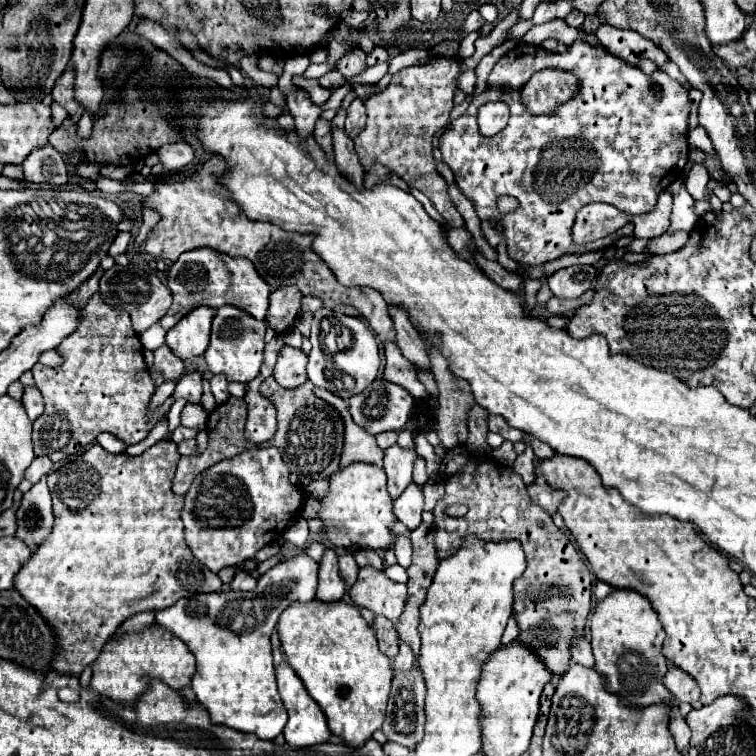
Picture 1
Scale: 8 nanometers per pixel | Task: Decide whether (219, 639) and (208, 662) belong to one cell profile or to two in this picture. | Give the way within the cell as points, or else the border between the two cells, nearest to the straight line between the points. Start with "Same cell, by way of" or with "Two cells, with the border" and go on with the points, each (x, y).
Same cell, by way of (213, 650)

